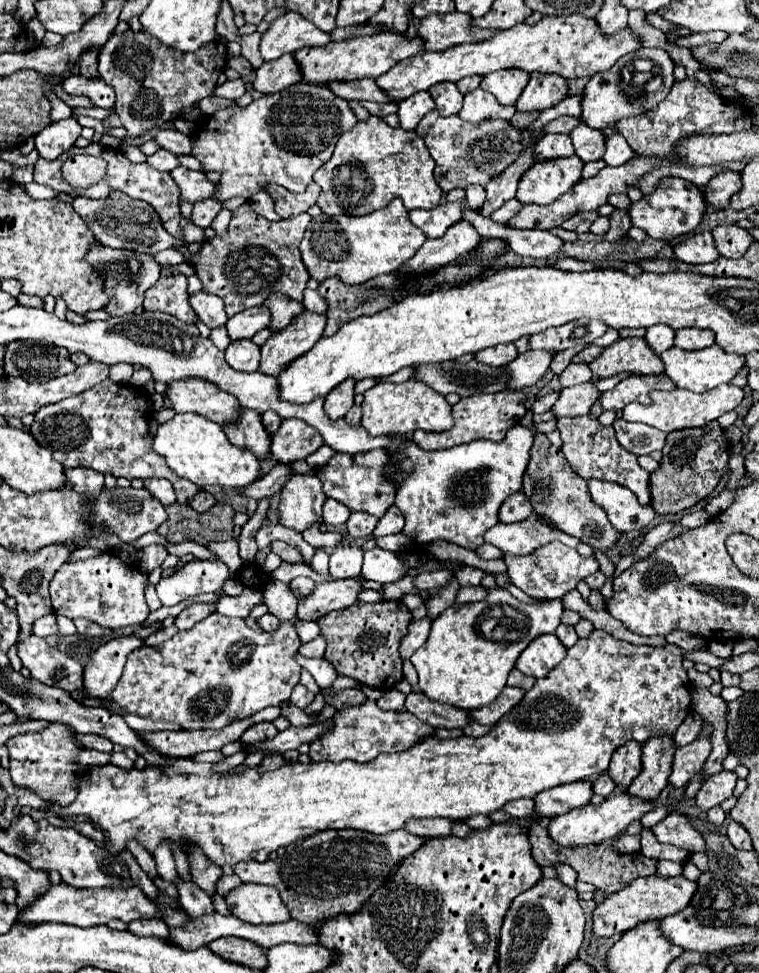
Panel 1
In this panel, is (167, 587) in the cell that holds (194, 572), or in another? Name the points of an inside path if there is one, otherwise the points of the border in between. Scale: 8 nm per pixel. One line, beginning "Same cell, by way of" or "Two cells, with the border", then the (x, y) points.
Same cell, by way of (180, 582)

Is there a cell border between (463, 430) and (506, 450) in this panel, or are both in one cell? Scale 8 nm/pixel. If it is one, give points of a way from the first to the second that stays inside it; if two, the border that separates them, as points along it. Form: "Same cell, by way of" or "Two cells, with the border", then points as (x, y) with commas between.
Two cells, with the border (410, 442), (418, 444), (422, 450), (427, 451), (445, 450), (481, 439), (502, 442), (508, 430), (515, 424)

